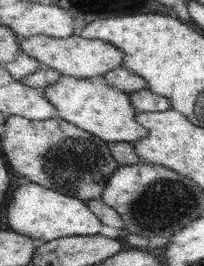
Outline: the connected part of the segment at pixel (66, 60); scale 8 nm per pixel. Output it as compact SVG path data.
M76 33L74 36L55 38L48 36L32 36L20 41L22 50L36 58L40 64L56 69L66 77L90 79L95 76L104 76L108 71L122 66L124 53L114 45L102 40L90 40Z

